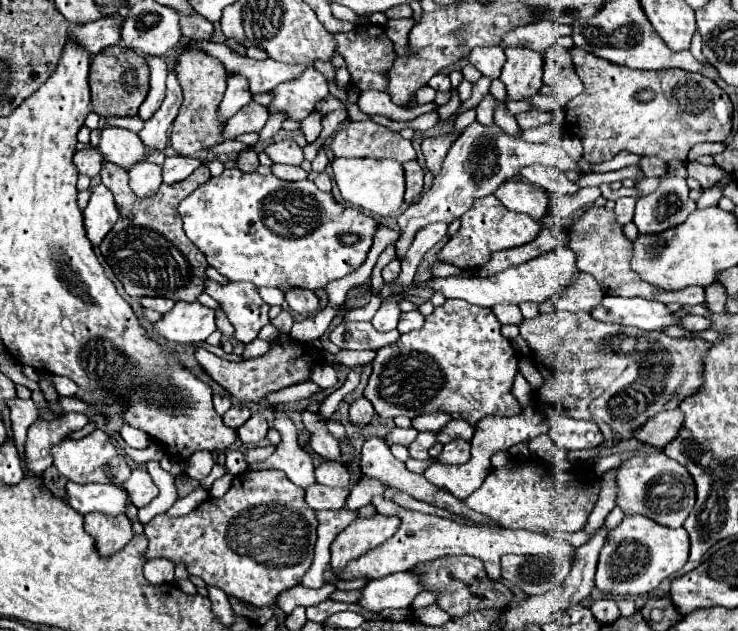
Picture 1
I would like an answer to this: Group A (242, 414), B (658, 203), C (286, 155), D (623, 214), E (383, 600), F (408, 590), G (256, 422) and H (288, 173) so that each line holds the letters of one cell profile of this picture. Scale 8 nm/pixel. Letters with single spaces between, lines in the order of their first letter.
A
B
C
D
E F
G
H

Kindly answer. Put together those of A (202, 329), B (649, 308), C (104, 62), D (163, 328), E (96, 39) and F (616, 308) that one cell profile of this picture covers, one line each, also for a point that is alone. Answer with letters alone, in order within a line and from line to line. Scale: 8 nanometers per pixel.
A D
B F
C
E

